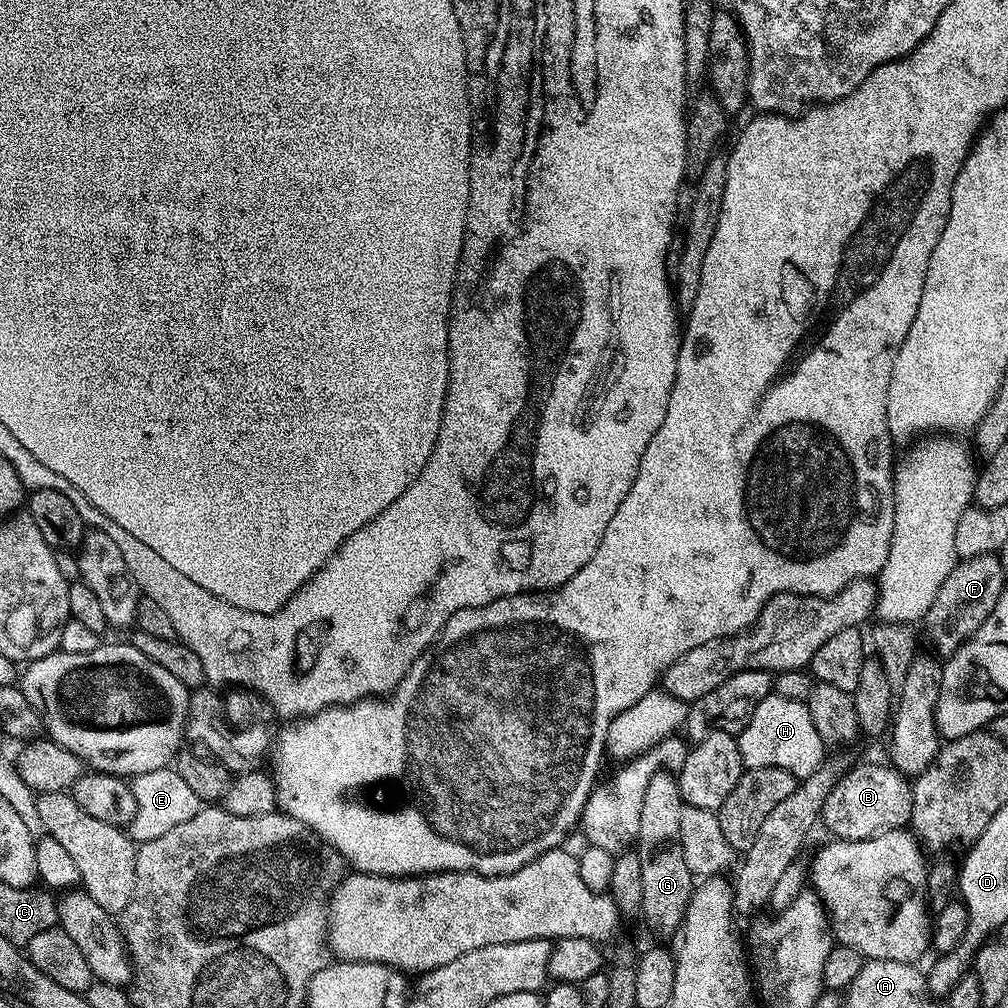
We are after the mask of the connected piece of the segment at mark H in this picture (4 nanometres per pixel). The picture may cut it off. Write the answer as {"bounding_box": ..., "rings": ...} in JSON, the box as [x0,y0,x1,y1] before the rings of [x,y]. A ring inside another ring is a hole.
{"bounding_box":[738,694,826,782],"rings":[[[775,694],[758,702],[746,730],[740,732],[738,743],[745,769],[781,768],[794,774],[800,782],[821,771],[823,764],[820,763],[826,755],[822,738],[818,738],[818,730],[814,730],[814,718],[810,718],[807,703]]]}

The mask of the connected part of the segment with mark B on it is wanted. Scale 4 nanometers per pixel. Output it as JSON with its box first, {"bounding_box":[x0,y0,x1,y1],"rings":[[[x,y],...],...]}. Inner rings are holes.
{"bounding_box":[820,764,912,840],"rings":[[[860,764],[832,785],[820,820],[837,840],[865,840],[890,830],[907,829],[912,819],[912,784],[895,768],[884,764]]]}

